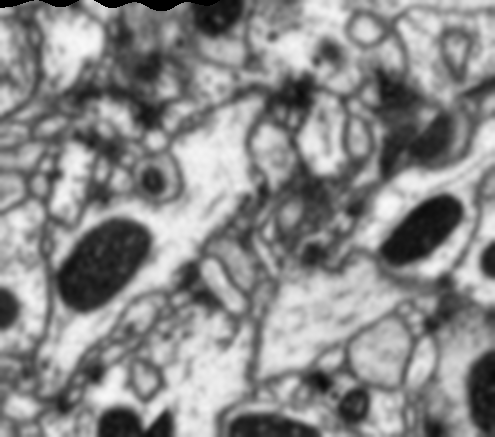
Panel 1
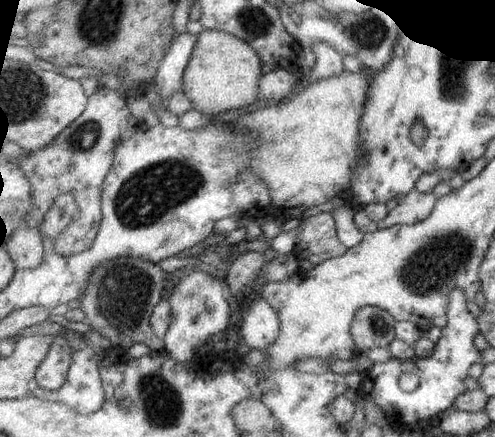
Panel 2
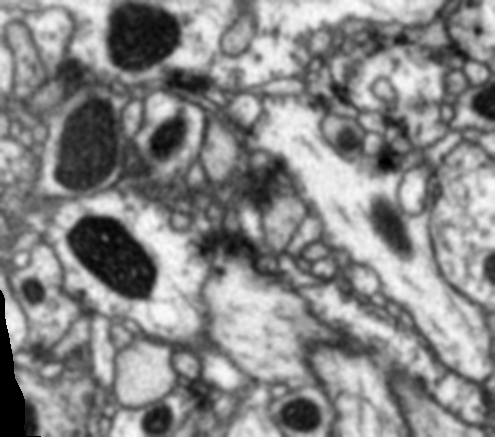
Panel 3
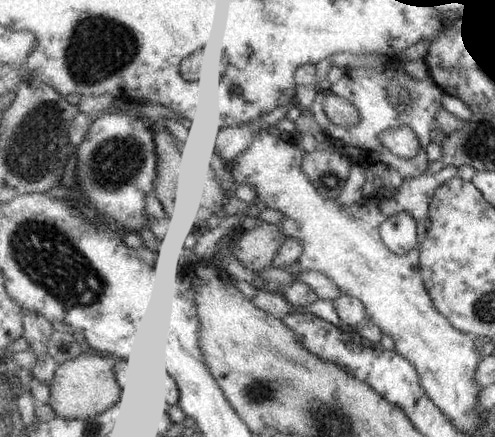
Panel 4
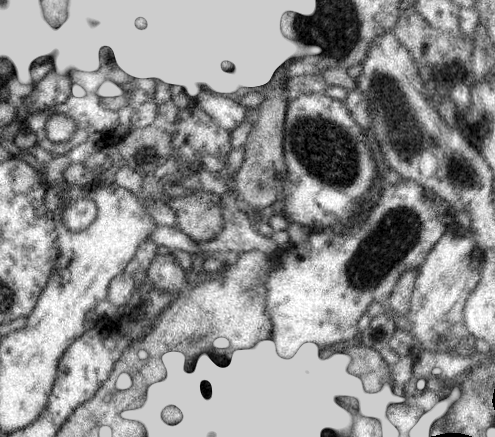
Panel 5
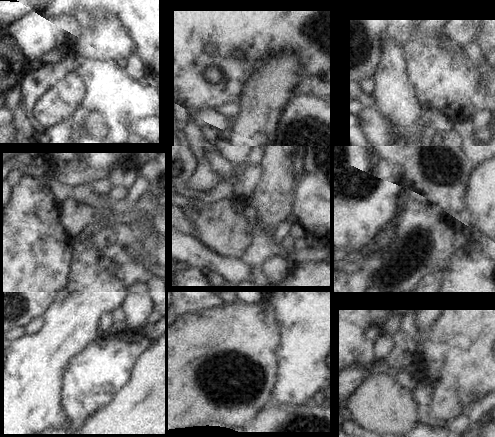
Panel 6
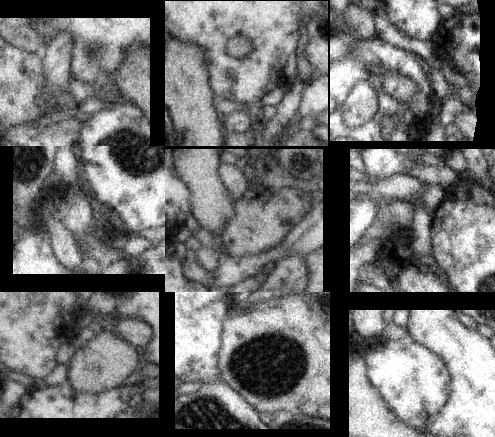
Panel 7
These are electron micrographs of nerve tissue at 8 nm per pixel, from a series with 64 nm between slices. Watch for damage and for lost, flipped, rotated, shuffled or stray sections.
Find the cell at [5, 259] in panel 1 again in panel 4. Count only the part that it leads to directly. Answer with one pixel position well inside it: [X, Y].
[483, 275]

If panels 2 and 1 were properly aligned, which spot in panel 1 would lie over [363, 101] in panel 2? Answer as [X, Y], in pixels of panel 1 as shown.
[244, 371]

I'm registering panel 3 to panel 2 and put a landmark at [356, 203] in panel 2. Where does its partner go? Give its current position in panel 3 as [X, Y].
[300, 272]

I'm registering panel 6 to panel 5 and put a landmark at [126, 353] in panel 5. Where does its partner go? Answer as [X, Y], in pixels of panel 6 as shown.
[146, 359]

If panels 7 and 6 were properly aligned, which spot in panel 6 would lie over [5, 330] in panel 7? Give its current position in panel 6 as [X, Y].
[480, 371]

